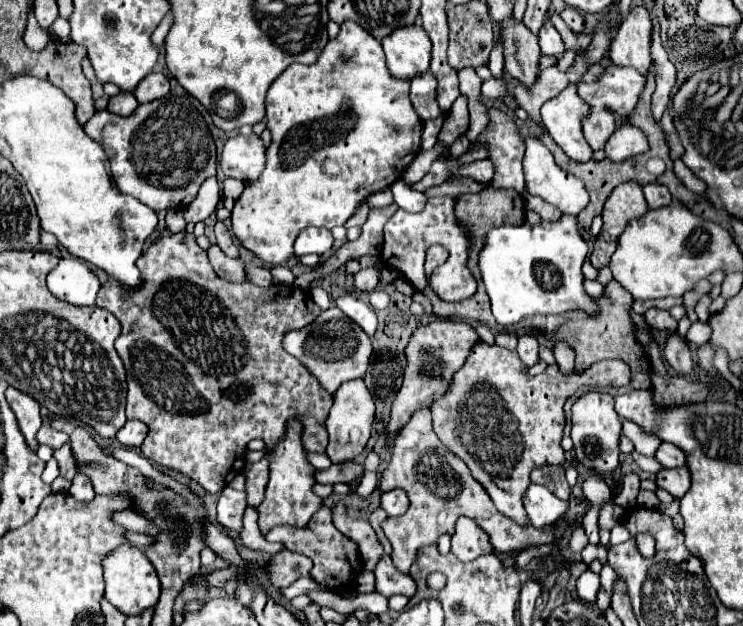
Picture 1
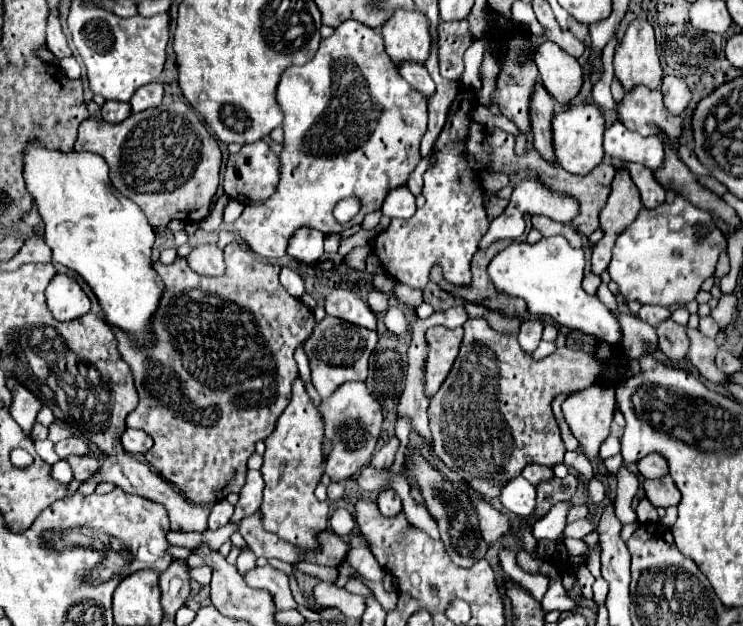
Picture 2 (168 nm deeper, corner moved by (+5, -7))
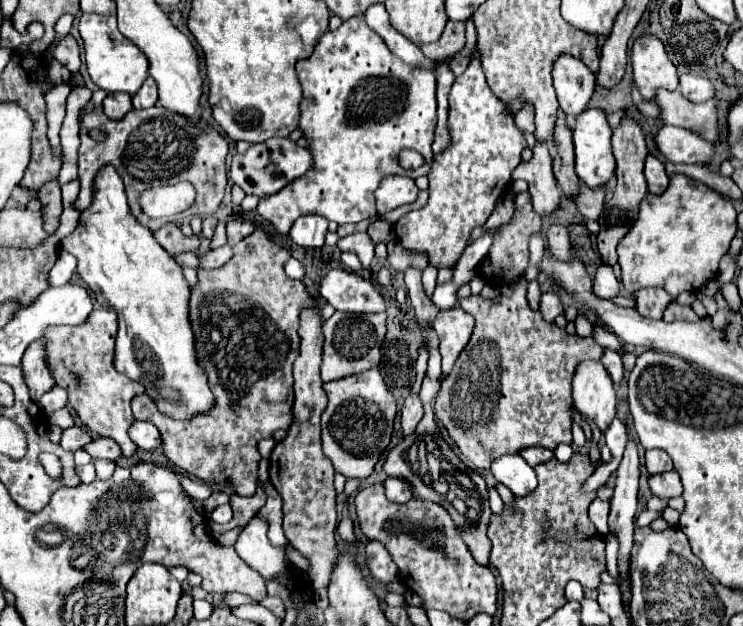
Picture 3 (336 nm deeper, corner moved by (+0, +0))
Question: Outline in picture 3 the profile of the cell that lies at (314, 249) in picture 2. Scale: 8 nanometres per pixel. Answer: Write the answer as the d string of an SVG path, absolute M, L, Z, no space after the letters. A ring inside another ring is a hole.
M317 214L301 216L293 224L289 236L291 242L301 248L321 248L325 244L325 234L328 231L328 221Z

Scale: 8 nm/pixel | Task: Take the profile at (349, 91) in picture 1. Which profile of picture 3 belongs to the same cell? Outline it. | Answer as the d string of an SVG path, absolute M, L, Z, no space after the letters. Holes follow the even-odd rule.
M353 16L345 20L337 30L325 32L317 42L313 54L303 64L301 60L297 62L297 76L305 96L299 104L299 130L303 130L303 138L309 144L307 148L313 156L313 166L303 176L289 182L289 186L281 188L275 196L259 200L257 214L263 220L271 222L271 226L279 234L289 234L293 222L305 214L319 214L337 224L361 222L377 214L373 194L385 176L399 175L416 179L427 175L429 162L433 156L433 130L437 122L435 74L429 70L417 70L415 66L409 66L399 58L393 58L391 50L385 46L381 36L367 26L363 16ZM407 138L409 150L417 150L425 158L425 164L417 170L405 170L397 162L399 148L403 150L403 144L407 148Z

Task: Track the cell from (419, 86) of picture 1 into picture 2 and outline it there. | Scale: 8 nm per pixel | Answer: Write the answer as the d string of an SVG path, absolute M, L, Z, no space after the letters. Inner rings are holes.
M408 61L408 65L398 65L398 71L414 89L424 93L426 97L430 97L434 93L434 81L428 75L424 65L416 65L414 61Z

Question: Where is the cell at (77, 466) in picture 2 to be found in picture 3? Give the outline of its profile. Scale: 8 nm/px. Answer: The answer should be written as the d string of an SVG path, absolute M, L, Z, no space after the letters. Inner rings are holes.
M95 438L91 440L87 446L85 446L87 454L97 460L97 458L103 458L103 460L111 460L115 462L119 456L121 456L121 450L117 450L117 444L109 438Z

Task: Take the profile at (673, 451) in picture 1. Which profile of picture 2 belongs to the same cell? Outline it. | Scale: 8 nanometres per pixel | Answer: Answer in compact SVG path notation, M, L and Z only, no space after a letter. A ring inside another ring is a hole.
M658 453L642 457L640 461L636 461L636 467L644 479L658 479L658 477L668 475L668 463Z

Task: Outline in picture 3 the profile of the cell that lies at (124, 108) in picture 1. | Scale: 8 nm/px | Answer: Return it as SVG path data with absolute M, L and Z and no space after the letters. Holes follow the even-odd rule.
M115 92L115 94L109 94L105 100L103 100L103 110L109 118L113 120L119 120L123 118L129 110L133 110L131 106L131 96L125 94L125 92Z

